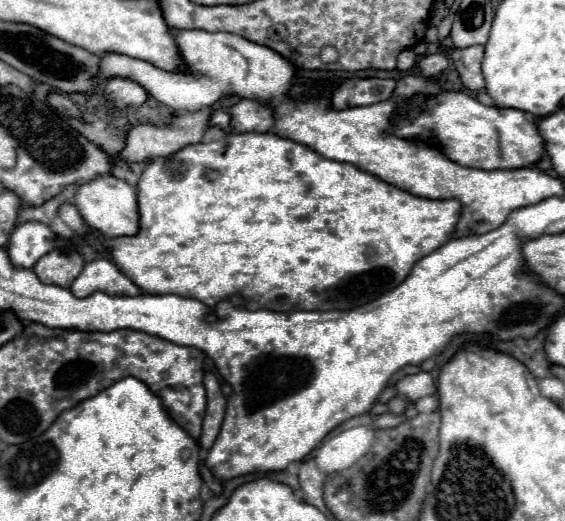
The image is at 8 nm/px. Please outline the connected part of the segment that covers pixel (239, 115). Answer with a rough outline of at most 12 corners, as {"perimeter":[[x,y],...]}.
{"perimeter":[[240,100],[230,106],[232,132],[268,132],[272,108]]}

